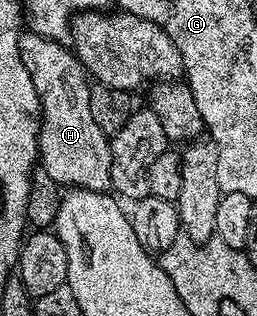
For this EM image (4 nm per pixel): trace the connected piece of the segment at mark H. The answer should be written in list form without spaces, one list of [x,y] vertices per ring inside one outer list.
[[[31,33],[21,34],[20,60],[22,65],[26,65],[26,73],[30,73],[30,81],[34,81],[34,89],[38,93],[40,102],[39,166],[44,167],[46,173],[61,188],[107,192],[112,186],[110,181],[112,145],[109,136],[104,135],[102,129],[98,129],[98,125],[94,125],[94,117],[90,113],[90,76],[88,72],[63,42]]]

